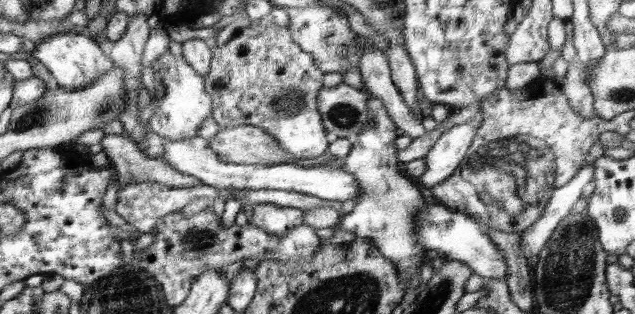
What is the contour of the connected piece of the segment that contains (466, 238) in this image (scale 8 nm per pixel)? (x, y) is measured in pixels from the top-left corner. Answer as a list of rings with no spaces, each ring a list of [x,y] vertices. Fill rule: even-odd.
[[[432,201],[420,213],[420,236],[426,250],[437,250],[447,260],[460,260],[466,263],[477,275],[489,280],[504,280],[508,266],[501,250],[490,237],[481,230],[480,224],[471,216],[452,211],[439,202]]]

